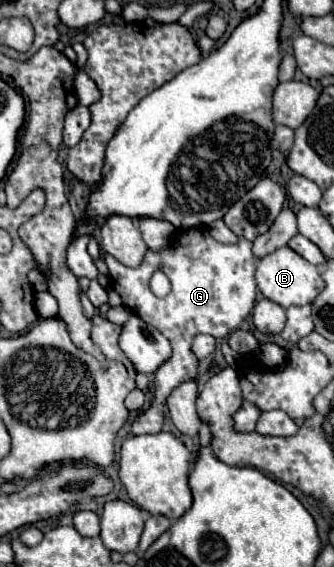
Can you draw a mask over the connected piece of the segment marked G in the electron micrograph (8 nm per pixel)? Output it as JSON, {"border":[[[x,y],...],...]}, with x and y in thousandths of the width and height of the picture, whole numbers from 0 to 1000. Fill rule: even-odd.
{"border":[[[575,402],[527,416],[521,434],[485,444],[437,444],[431,462],[413,473],[383,473],[347,455],[317,448],[317,466],[329,476],[329,504],[359,519],[365,536],[389,543],[419,564],[455,571],[479,582],[515,607],[515,628],[467,653],[467,691],[455,716],[425,727],[395,748],[395,769],[407,765],[473,765],[491,741],[491,713],[503,695],[545,674],[581,670],[593,653],[593,635],[569,617],[569,603],[587,589],[629,589],[641,596],[671,596],[695,578],[707,582],[719,568],[754,550],[766,533],[766,455],[754,448],[754,427],[719,420],[713,430],[659,430],[611,402]],[[485,473],[503,487],[515,511],[503,522],[473,526],[449,511],[449,490],[461,476]]]}

